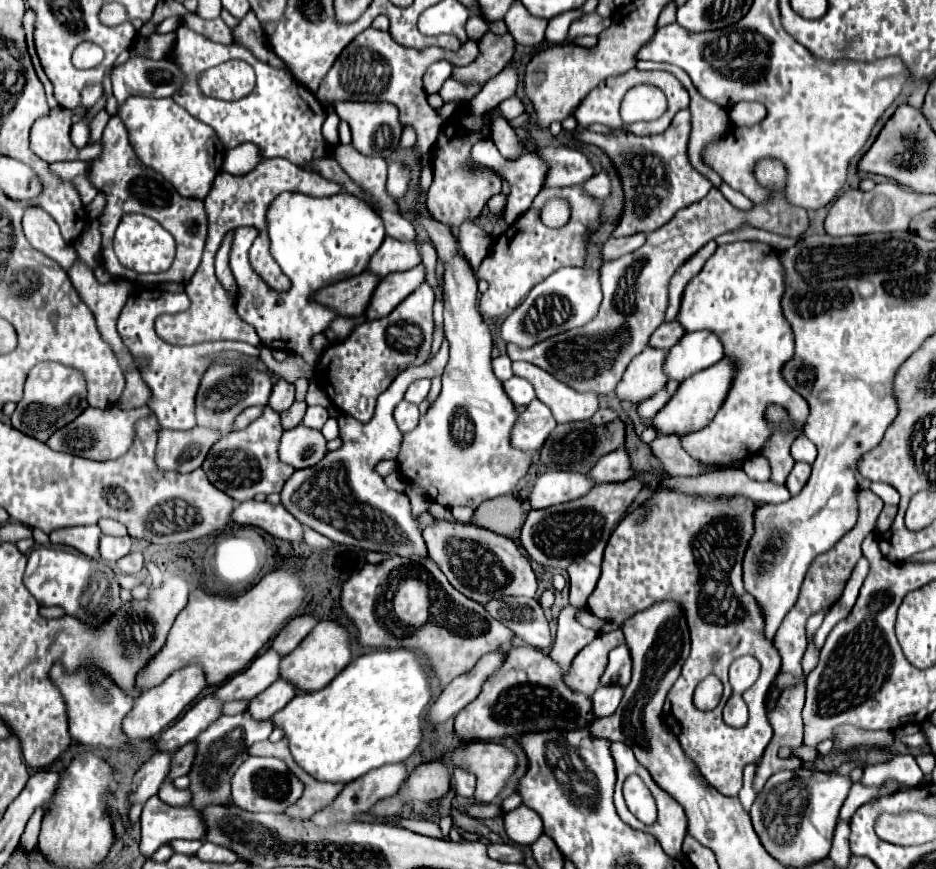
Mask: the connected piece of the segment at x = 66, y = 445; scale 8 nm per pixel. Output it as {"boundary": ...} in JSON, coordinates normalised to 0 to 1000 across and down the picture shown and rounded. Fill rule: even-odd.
{"boundary":[[[124,467],[113,470],[113,472],[92,470],[81,483],[71,488],[66,495],[60,495],[60,499],[56,499],[49,506],[49,511],[56,518],[71,520],[71,522],[77,522],[77,525],[88,525],[88,527],[94,527],[94,529],[122,529],[122,527],[128,527],[130,522],[137,520],[137,516],[143,506],[145,483],[150,483],[158,474],[160,474],[158,467],[150,467],[150,470],[143,470],[143,472],[130,472],[130,470],[124,470]]]}

